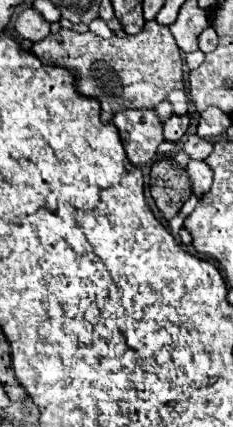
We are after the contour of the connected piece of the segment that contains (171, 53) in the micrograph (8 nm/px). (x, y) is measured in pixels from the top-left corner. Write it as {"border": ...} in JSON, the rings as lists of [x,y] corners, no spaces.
{"border":[[[155,20],[147,22],[135,36],[113,36],[109,40],[103,40],[93,32],[79,34],[61,28],[57,34],[49,34],[41,42],[35,42],[33,54],[43,64],[67,68],[75,78],[77,92],[99,100],[103,122],[111,122],[117,112],[127,108],[155,108],[165,100],[169,90],[183,88],[181,52],[169,28],[159,26]]]}

